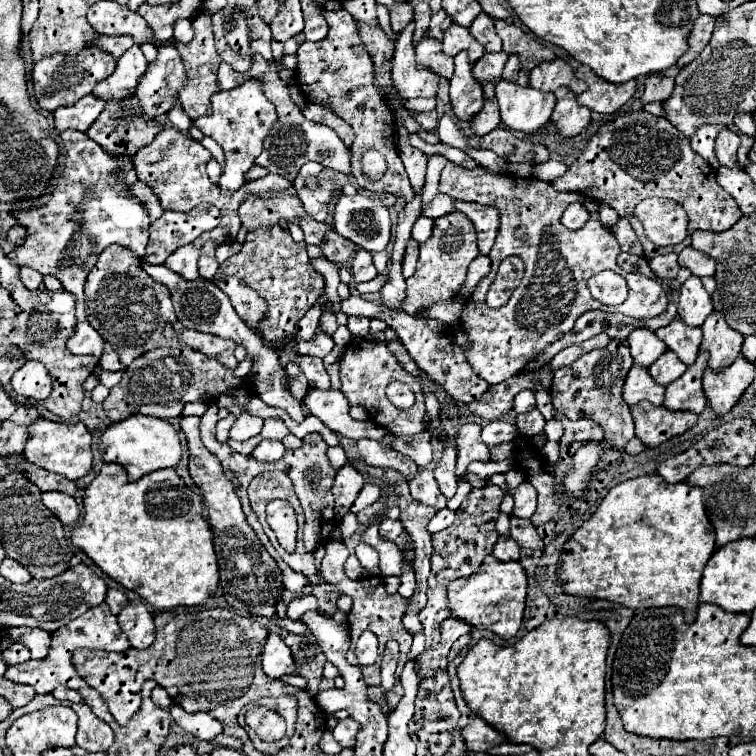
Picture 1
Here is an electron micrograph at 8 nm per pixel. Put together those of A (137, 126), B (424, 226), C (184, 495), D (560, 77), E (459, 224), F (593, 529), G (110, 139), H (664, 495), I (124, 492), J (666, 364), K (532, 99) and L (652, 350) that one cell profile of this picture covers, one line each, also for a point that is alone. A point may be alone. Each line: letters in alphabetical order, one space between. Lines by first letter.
A G
B
C I
D
E
F H
J
K
L

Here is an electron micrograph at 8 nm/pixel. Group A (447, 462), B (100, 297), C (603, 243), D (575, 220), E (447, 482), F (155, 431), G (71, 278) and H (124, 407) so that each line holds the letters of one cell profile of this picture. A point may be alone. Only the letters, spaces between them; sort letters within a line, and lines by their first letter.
A E
B
C
D
F
G
H

